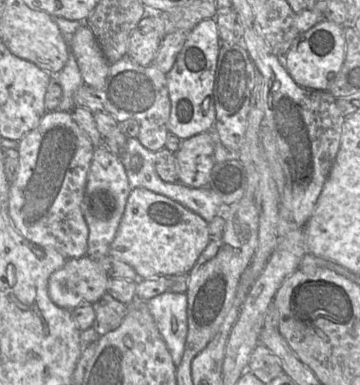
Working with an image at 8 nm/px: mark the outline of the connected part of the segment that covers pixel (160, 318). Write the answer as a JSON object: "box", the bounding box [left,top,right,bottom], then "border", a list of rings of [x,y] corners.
{"box":[146,291,188,367],"border":[[[165,291],[146,302],[177,367],[184,354],[188,332],[186,292]]]}

